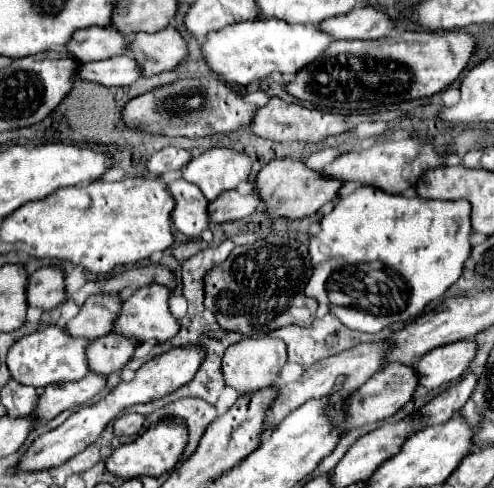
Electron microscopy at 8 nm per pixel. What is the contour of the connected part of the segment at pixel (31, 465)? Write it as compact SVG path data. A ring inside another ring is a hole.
M192 344L188 348L172 348L152 360L148 360L142 368L136 370L136 376L134 380L130 382L120 382L106 398L102 398L98 404L92 404L92 406L82 406L78 412L74 412L64 424L60 424L58 428L42 434L40 438L36 438L28 450L24 452L24 456L20 458L20 466L16 466L18 470L24 470L24 472L38 472L38 470L48 470L48 468L56 468L56 466L62 466L68 458L72 458L74 454L82 452L86 446L90 446L98 436L100 432L104 430L104 426L116 418L122 410L134 406L134 404L144 404L144 402L150 402L150 400L158 400L158 398L164 398L168 394L172 394L176 388L188 384L194 374L198 372L198 368L202 366L206 358L206 348L200 346L200 344Z

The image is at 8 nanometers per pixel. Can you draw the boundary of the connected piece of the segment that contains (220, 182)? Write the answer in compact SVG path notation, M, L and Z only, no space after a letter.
M212 148L182 170L184 180L196 184L208 200L214 200L224 190L246 182L252 172L252 158L232 148Z

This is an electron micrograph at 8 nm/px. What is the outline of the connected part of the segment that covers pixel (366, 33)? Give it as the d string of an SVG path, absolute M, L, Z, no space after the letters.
M358 6L348 14L332 16L320 22L318 28L334 40L378 40L386 36L394 24L386 14L374 8Z

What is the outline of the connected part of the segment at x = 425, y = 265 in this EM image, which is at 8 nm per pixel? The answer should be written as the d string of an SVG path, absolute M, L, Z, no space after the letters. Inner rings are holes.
M360 186L356 188L352 194L340 198L340 202L336 204L336 208L326 214L322 220L320 220L320 234L312 236L310 238L310 256L312 256L312 266L314 266L314 272L312 272L312 278L308 280L308 286L306 286L306 296L312 296L316 298L320 304L328 302L328 292L330 290L342 290L344 294L352 296L354 298L354 304L350 306L336 306L336 304L330 304L330 312L348 328L352 330L360 330L360 332L380 332L382 328L386 328L388 324L394 324L394 322L408 322L416 316L422 314L422 310L436 298L440 298L448 286L452 286L464 272L464 262L470 258L470 250L472 250L472 244L470 244L470 234L472 234L472 222L470 222L470 214L472 214L472 206L470 202L466 200L426 200L426 198L420 198L420 196L414 196L414 198L406 198L402 194L388 194L380 188L374 188L374 186Z

